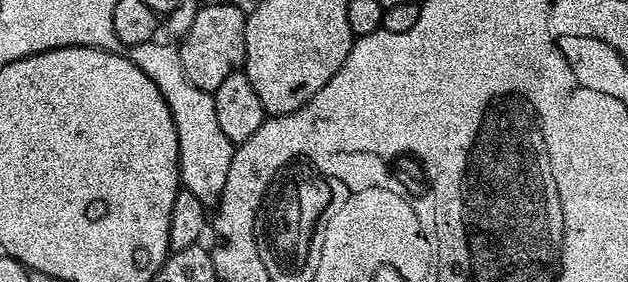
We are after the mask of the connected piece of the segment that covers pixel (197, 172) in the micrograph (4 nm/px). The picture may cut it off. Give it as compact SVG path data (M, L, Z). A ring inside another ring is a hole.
M162 40L144 42L132 47L131 57L135 68L146 74L159 88L163 100L167 100L167 108L173 117L175 132L179 140L179 168L181 169L182 187L201 198L206 208L213 208L223 192L223 184L227 184L227 168L231 168L231 160L235 144L223 136L219 129L219 119L215 116L215 100L208 90L195 88L191 80L187 80L187 72L183 72L183 60L180 49L176 45L168 46Z

